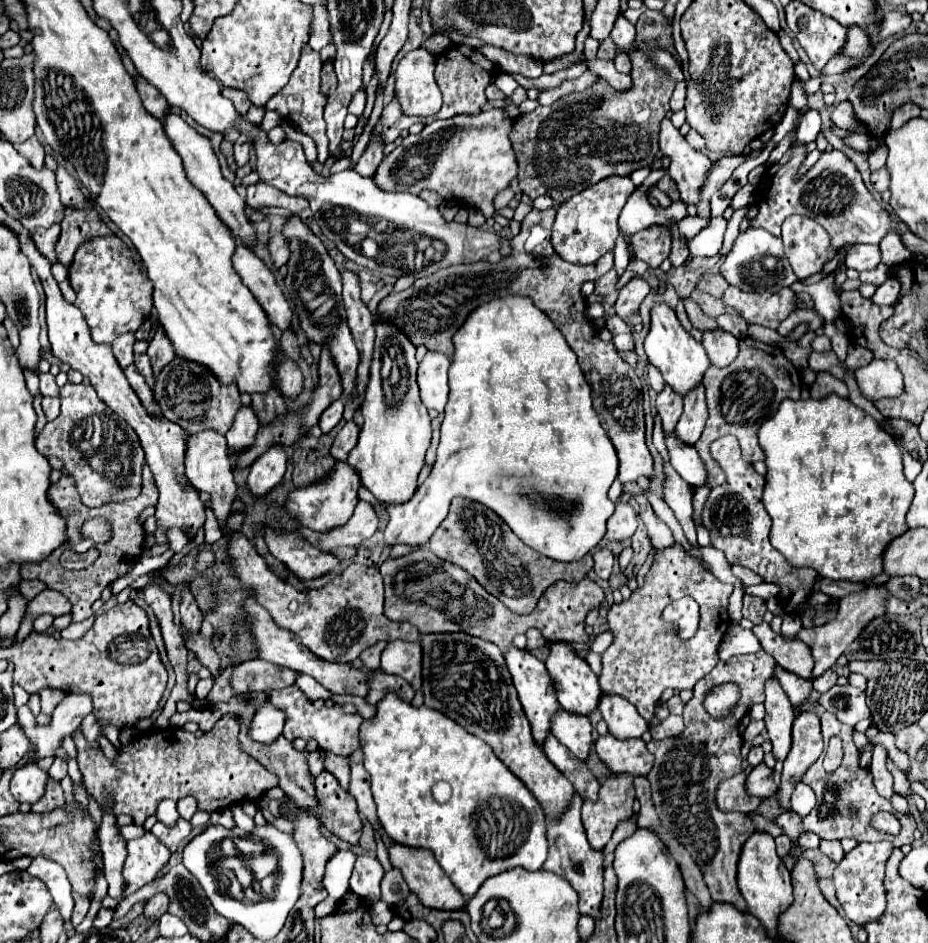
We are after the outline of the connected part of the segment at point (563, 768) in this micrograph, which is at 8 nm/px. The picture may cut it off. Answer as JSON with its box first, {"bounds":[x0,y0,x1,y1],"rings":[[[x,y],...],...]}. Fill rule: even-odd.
{"bounds":[543,733,599,801],"rings":[[[551,733],[543,743],[543,751],[553,761],[553,765],[573,783],[575,791],[583,799],[593,799],[593,801],[597,799],[597,791],[599,791],[597,777],[587,769],[585,763],[581,763],[581,759],[569,755],[565,745],[561,745]]]}

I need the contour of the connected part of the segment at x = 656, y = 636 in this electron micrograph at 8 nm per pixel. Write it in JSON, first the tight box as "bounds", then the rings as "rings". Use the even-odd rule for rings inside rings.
{"bounds":[599,543,733,723],"rings":[[[673,543],[665,549],[655,549],[653,563],[649,573],[643,579],[643,585],[639,585],[629,601],[613,603],[607,613],[609,631],[613,633],[613,643],[607,647],[603,657],[603,671],[599,675],[601,689],[605,693],[617,693],[625,697],[629,703],[635,705],[639,715],[647,719],[647,723],[653,717],[653,709],[659,703],[659,697],[665,687],[693,687],[701,677],[705,677],[717,663],[719,663],[719,645],[727,631],[729,617],[727,617],[727,605],[729,595],[733,593],[733,585],[725,585],[717,581],[701,563],[697,557],[691,557],[681,543]],[[683,595],[691,595],[699,607],[701,607],[701,629],[691,637],[689,641],[677,641],[673,635],[673,629],[659,619],[663,607],[667,607],[673,599],[679,599]]]}

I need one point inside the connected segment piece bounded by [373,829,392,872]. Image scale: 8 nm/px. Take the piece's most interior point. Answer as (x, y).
(382, 854)

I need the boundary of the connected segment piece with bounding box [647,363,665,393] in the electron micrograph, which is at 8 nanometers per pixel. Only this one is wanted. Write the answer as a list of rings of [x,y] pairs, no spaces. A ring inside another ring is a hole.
[[[651,363],[647,365],[647,377],[649,377],[649,385],[659,393],[663,389],[665,381],[663,381],[663,375],[657,371],[657,367],[653,367]]]

